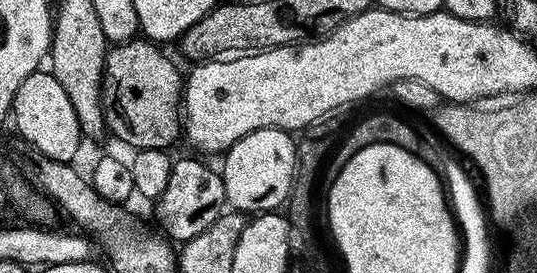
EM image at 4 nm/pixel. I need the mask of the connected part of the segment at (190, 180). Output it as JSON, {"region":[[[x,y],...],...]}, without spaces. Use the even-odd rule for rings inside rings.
{"region":[[[194,157],[177,158],[172,167],[172,175],[168,175],[168,187],[153,202],[154,217],[171,242],[183,243],[201,235],[208,227],[220,219],[227,208],[224,179],[217,168],[209,169],[202,161]]]}

